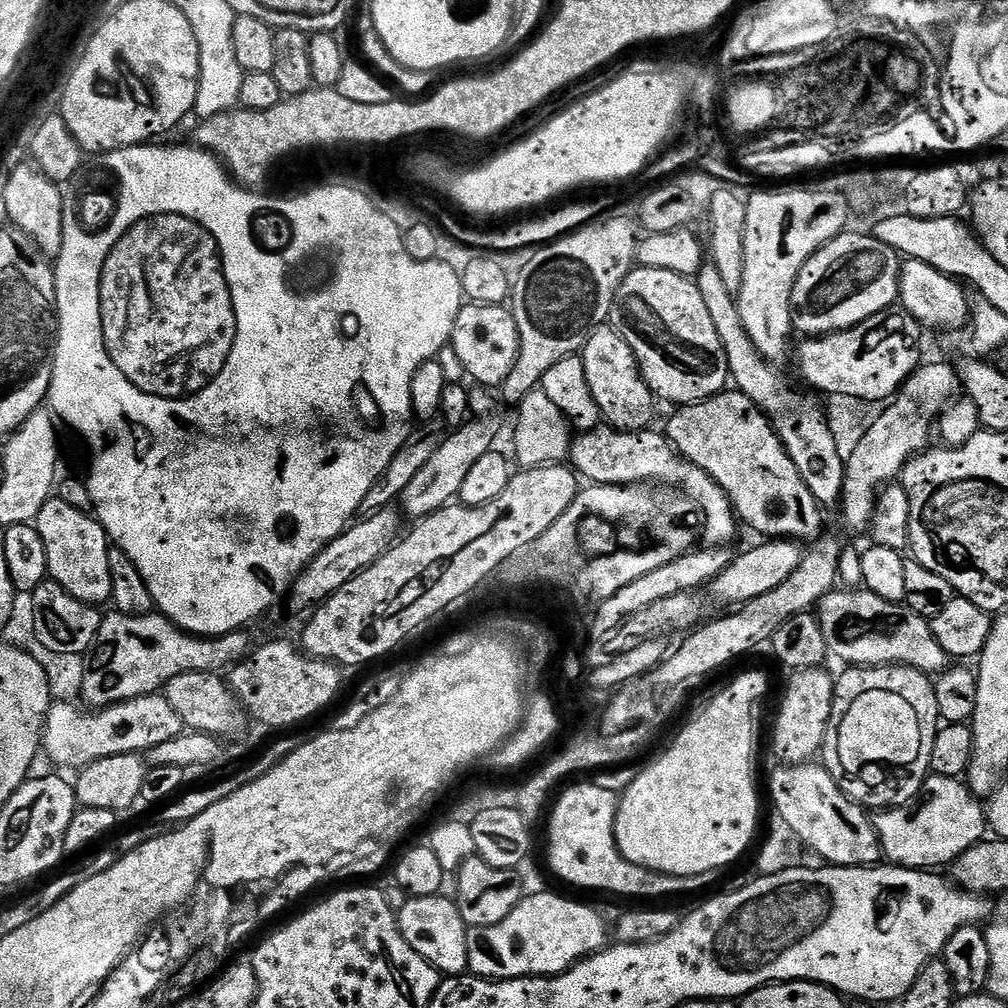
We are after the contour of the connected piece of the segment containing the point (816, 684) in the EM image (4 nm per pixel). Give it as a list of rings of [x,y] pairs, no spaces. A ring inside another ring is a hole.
[[[823,667],[802,668],[791,673],[788,685],[784,688],[784,697],[780,700],[780,713],[776,716],[776,729],[772,732],[772,748],[776,756],[784,764],[807,764],[812,756],[821,751],[824,746],[824,735],[832,713],[832,690],[834,687],[833,673],[824,672]]]

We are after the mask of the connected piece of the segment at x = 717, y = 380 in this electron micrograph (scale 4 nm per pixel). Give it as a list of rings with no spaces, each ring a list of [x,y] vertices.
[[[633,267],[614,298],[610,323],[622,338],[626,338],[626,342],[630,342],[630,350],[634,350],[640,372],[653,397],[660,399],[661,396],[676,404],[672,406],[687,406],[719,396],[729,387],[726,350],[722,350],[718,330],[706,311],[706,301],[702,299],[702,290],[698,290],[695,279],[674,274],[674,270]]]

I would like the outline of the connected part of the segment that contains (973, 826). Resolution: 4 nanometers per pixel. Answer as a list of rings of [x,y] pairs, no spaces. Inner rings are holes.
[[[935,774],[929,775],[911,804],[877,811],[874,823],[883,859],[898,868],[940,870],[943,864],[951,865],[986,836],[981,797],[974,795],[963,779]]]

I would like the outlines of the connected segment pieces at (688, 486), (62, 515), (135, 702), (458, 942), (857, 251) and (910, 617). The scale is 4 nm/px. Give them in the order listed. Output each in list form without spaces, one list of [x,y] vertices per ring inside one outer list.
[[[601,426],[577,435],[571,441],[570,464],[581,477],[593,485],[619,484],[621,486],[671,486],[682,490],[689,501],[692,500],[704,511],[703,543],[708,546],[728,546],[736,536],[738,517],[732,501],[720,489],[716,479],[706,470],[685,460],[668,442],[663,431],[641,430],[639,432],[617,432],[615,428]]]
[[[50,498],[34,523],[46,545],[49,577],[79,601],[93,606],[109,603],[113,592],[109,570],[110,541],[99,521],[58,498]]]
[[[163,694],[139,696],[99,710],[85,710],[76,704],[53,703],[44,723],[43,755],[64,768],[79,770],[102,758],[146,754],[154,746],[162,746],[162,742],[170,742],[186,731],[182,718],[174,714],[174,706],[170,706]]]
[[[447,895],[413,896],[405,899],[398,910],[398,919],[402,938],[426,958],[445,977],[455,978],[468,972],[468,934],[469,927],[465,924],[462,914],[458,914],[455,899]]]
[[[846,230],[838,238],[834,238],[826,246],[822,246],[813,256],[808,259],[806,266],[802,266],[802,270],[796,279],[794,286],[794,294],[792,295],[792,327],[797,333],[803,334],[808,338],[819,338],[827,336],[830,332],[841,332],[847,328],[858,326],[866,318],[870,318],[879,312],[889,311],[897,303],[900,294],[900,266],[902,263],[902,256],[888,245],[875,239],[872,234],[863,236],[860,232],[852,232],[853,230]]]
[[[833,590],[824,595],[818,605],[818,619],[829,653],[844,663],[844,666],[863,666],[879,668],[881,666],[907,666],[916,668],[925,674],[939,674],[949,667],[950,657],[942,646],[938,646],[938,638],[934,638],[931,623],[904,604],[886,602],[886,598],[878,598],[878,594],[867,590]]]

